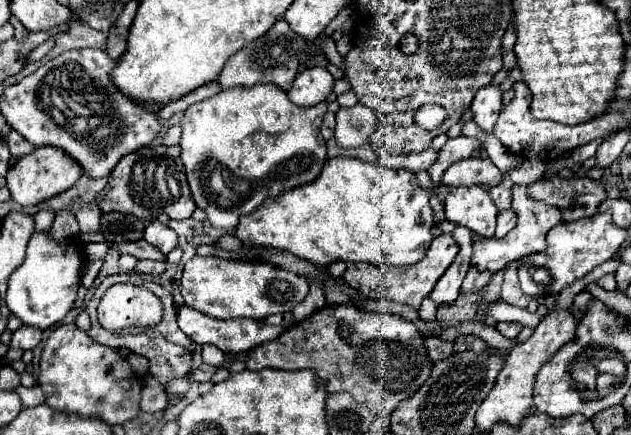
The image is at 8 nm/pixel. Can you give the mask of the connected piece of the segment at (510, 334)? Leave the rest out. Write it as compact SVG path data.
M498 322L496 328L498 328L498 330L502 332L502 336L506 336L506 338L516 338L516 336L520 334L520 330L522 330L522 326L520 326L520 324L514 324L514 322Z

